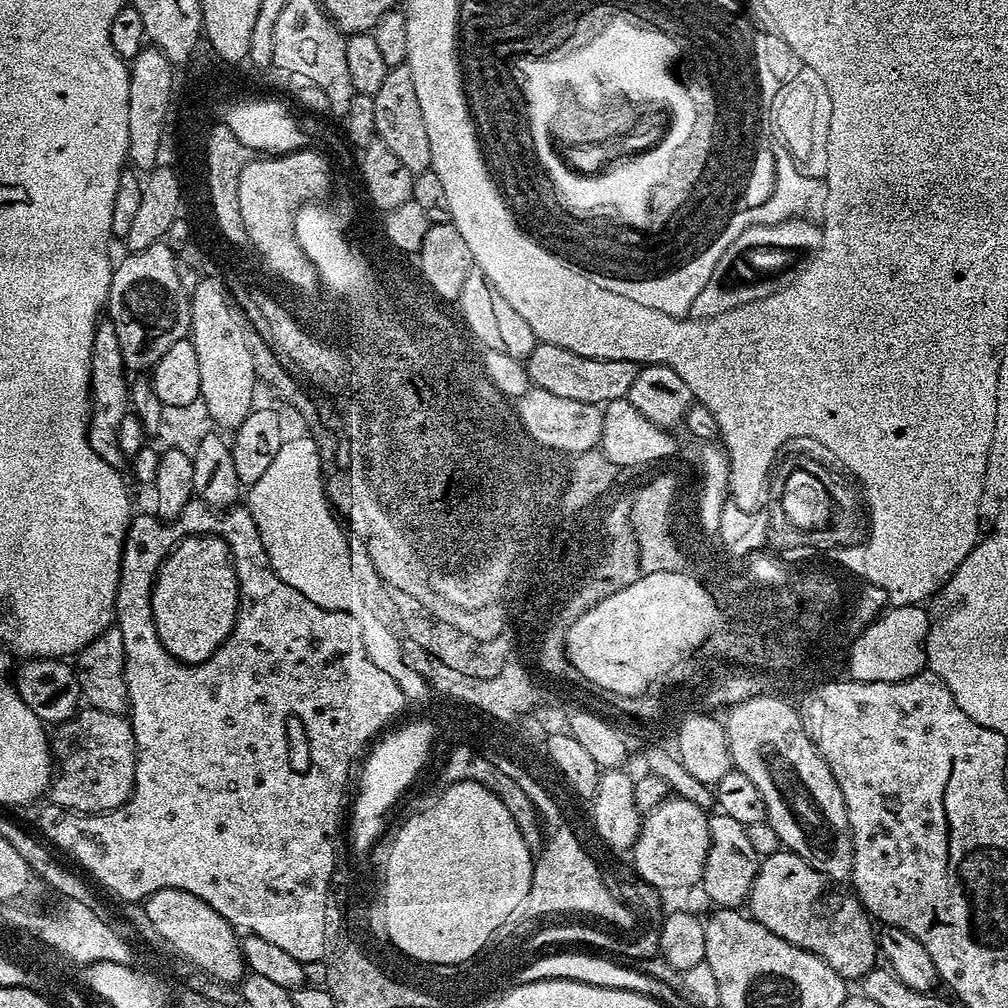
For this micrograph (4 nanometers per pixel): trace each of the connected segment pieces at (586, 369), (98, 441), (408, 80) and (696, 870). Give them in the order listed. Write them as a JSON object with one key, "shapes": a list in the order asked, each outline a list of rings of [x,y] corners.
{"shapes":[[[[537,343],[536,348],[526,361],[531,387],[547,390],[549,394],[559,394],[561,398],[570,398],[574,402],[599,404],[601,406],[623,400],[630,386],[634,386],[637,365],[628,360],[603,360],[586,358],[574,354],[574,350],[562,350],[562,346]]],[[[107,318],[101,319],[96,325],[92,337],[91,366],[92,373],[96,375],[96,390],[90,394],[90,408],[96,411],[96,420],[88,417],[88,441],[102,462],[120,470],[126,464],[126,457],[118,442],[118,426],[122,426],[122,418],[130,410],[130,376],[127,376],[128,367],[122,358],[114,324]]],[[[406,66],[389,68],[374,102],[374,126],[379,140],[390,146],[390,151],[406,170],[412,173],[427,172],[431,169],[430,138],[426,134],[426,122],[422,122],[422,106],[418,106],[418,93],[414,90],[414,78]]],[[[665,800],[643,817],[638,838],[630,849],[631,867],[643,880],[661,890],[701,883],[710,842],[708,818],[709,813],[692,801]]]]}

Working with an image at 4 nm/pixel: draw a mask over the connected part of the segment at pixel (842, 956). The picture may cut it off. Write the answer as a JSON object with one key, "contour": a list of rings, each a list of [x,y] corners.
{"contour":[[[781,850],[761,859],[746,904],[747,907],[752,907],[750,909],[752,919],[766,926],[766,930],[822,958],[839,976],[844,977],[845,981],[856,982],[877,967],[878,936],[874,928],[872,932],[873,921],[860,905],[860,901],[851,891],[843,892],[840,888],[843,887],[837,886],[826,874],[814,870],[814,866],[807,864],[797,852]]]}

